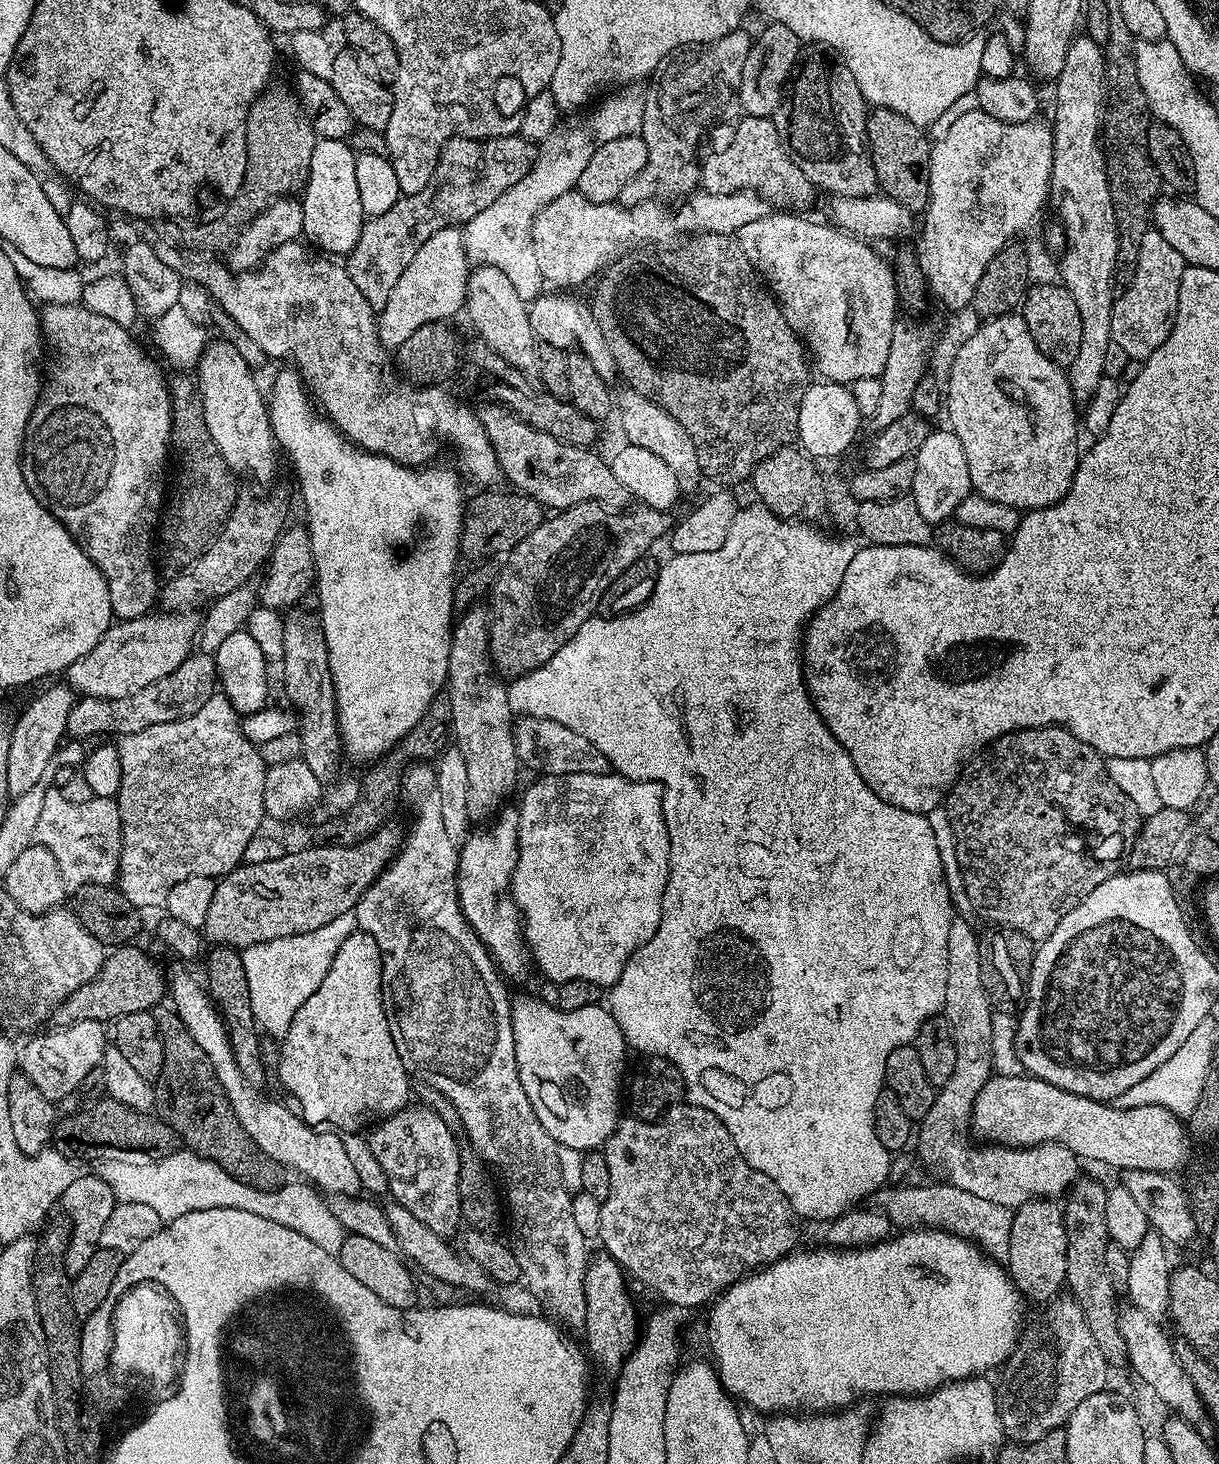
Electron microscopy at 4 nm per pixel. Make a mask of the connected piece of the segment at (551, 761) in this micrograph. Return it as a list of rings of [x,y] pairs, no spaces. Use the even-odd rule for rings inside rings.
[[[520,716],[512,725],[514,746],[518,750],[518,758],[525,769],[541,776],[561,776],[562,774],[598,774],[607,773],[608,760],[582,734],[574,734],[570,726],[562,726],[562,722],[543,720],[537,716]]]

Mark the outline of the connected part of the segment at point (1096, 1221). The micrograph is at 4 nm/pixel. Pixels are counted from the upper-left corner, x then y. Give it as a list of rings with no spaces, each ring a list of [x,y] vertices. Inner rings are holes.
[[[1081,1179],[1067,1193],[1062,1204],[1064,1229],[1068,1239],[1066,1250],[1066,1288],[1084,1311],[1084,1321],[1094,1334],[1109,1365],[1124,1364],[1128,1359],[1126,1342],[1120,1329],[1120,1312],[1116,1308],[1116,1284],[1108,1273],[1108,1248],[1110,1241],[1106,1230],[1106,1198],[1108,1188],[1096,1180]],[[1068,1200],[1068,1201],[1067,1201]]]

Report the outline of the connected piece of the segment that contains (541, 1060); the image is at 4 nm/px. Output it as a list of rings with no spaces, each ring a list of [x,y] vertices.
[[[520,996],[512,1000],[512,1029],[514,1030],[514,1054],[518,1062],[518,1078],[522,1078],[522,1090],[526,1090],[526,1098],[530,1098],[530,1106],[534,1106],[534,1114],[538,1114],[538,1122],[546,1126],[546,1130],[558,1141],[562,1147],[572,1147],[574,1150],[585,1153],[599,1149],[603,1141],[607,1140],[610,1133],[622,1119],[620,1113],[620,1079],[624,1076],[624,1052],[626,1041],[618,1022],[614,1022],[612,1013],[607,1007],[595,1004],[586,1006],[582,1010],[563,1012],[555,1003],[539,1000],[536,996]]]

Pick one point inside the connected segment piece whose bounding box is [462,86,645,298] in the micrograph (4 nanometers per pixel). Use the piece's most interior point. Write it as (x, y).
(501, 237)

